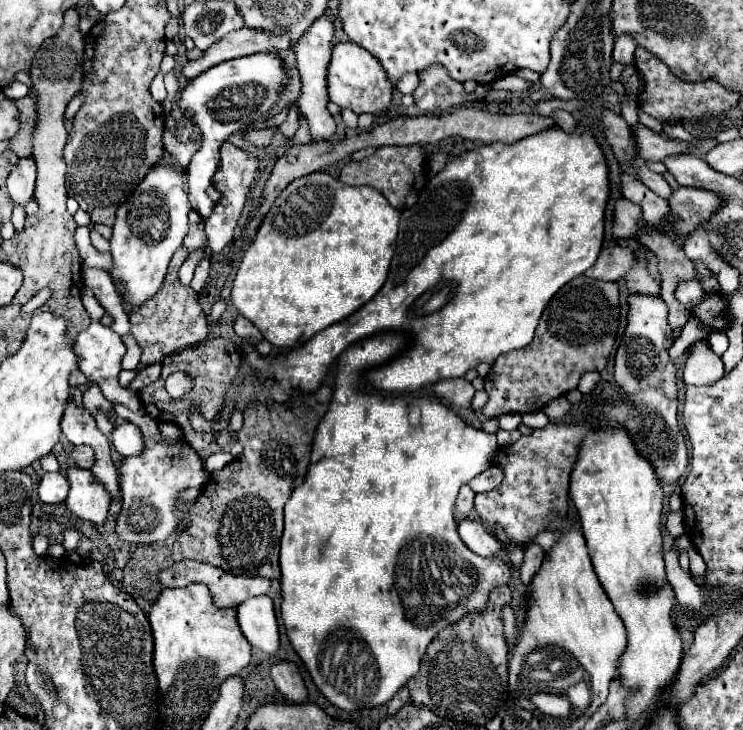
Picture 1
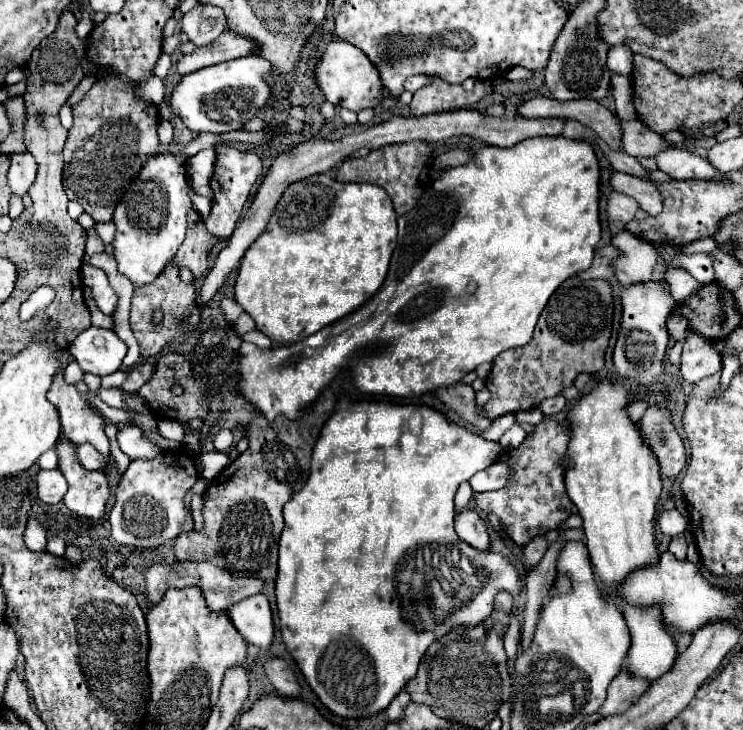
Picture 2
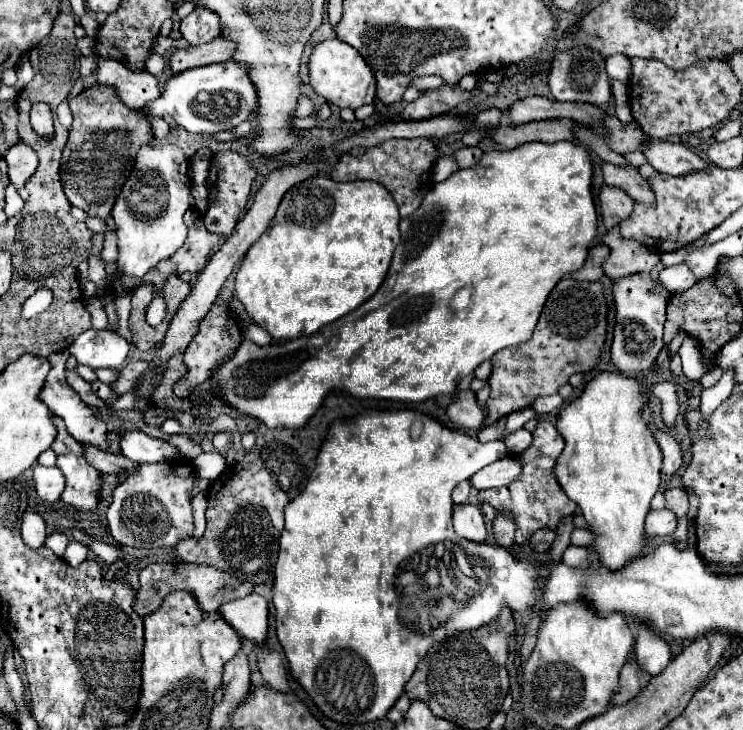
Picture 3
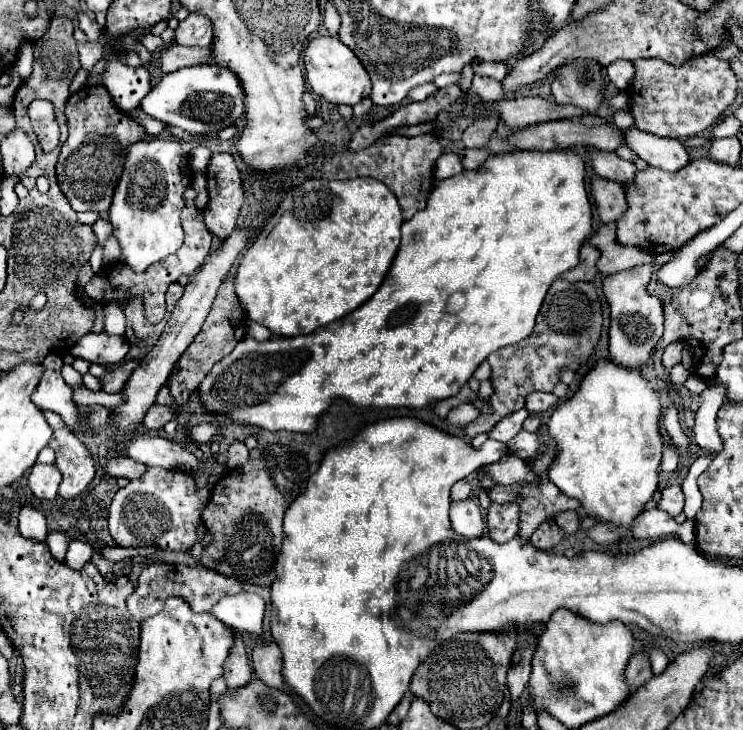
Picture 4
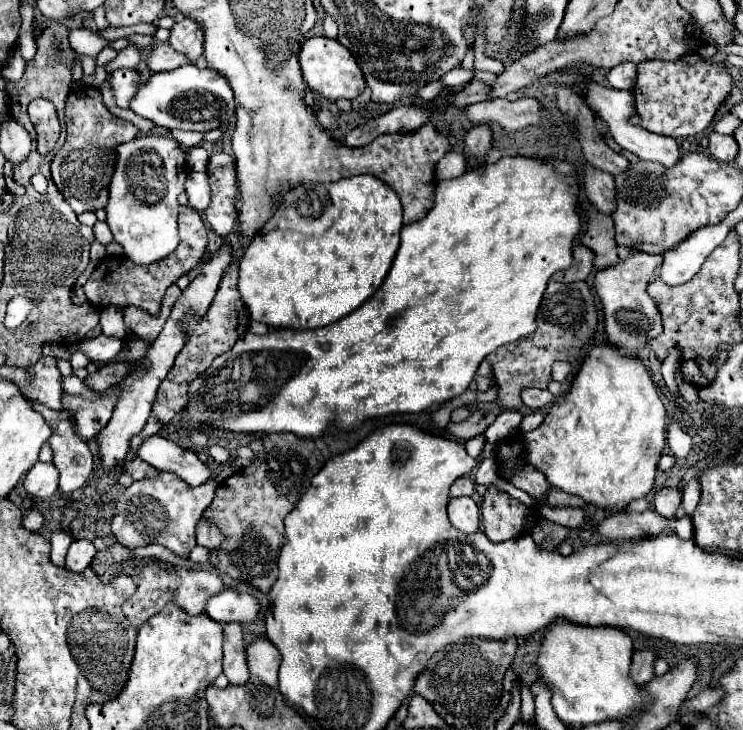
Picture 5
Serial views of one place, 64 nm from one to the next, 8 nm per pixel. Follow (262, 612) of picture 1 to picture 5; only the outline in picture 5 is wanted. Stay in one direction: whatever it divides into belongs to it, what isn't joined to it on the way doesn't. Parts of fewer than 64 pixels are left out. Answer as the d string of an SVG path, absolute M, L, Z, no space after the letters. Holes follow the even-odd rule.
M228 588L208 598L208 604L206 604L206 614L220 624L222 622L250 624L258 618L258 610L260 610L260 602L254 596L228 590Z

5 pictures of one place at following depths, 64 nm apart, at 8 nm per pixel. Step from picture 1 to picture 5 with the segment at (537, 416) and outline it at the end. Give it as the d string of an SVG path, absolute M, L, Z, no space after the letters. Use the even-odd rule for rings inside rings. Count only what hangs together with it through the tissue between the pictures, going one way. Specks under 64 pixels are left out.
M508 410L508 412L502 412L496 416L496 420L486 428L484 436L488 442L498 442L502 438L506 438L508 434L516 432L520 428L520 422L522 422L522 414L520 412L514 412L514 410Z

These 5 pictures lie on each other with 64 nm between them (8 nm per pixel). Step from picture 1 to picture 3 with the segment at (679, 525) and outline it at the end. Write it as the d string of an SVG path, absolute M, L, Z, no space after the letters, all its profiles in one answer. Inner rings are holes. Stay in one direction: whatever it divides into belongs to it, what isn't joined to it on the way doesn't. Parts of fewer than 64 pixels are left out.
M650 510L644 522L644 536L672 536L677 528L677 516L670 510Z

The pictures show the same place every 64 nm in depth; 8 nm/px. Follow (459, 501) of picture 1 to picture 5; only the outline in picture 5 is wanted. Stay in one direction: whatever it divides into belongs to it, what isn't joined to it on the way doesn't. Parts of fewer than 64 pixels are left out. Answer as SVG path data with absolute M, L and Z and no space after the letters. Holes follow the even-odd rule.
M462 476L462 478L458 478L454 484L452 484L452 488L450 488L450 494L452 496L472 496L474 494L474 480L472 478L468 478L468 476Z

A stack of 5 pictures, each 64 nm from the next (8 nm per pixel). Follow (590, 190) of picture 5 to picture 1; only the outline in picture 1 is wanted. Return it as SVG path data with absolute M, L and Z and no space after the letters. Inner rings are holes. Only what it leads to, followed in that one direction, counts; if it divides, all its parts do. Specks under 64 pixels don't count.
M618 198L616 206L614 206L614 226L612 226L614 240L622 240L622 238L636 234L638 232L636 222L640 216L642 216L640 206L632 204L626 198Z

